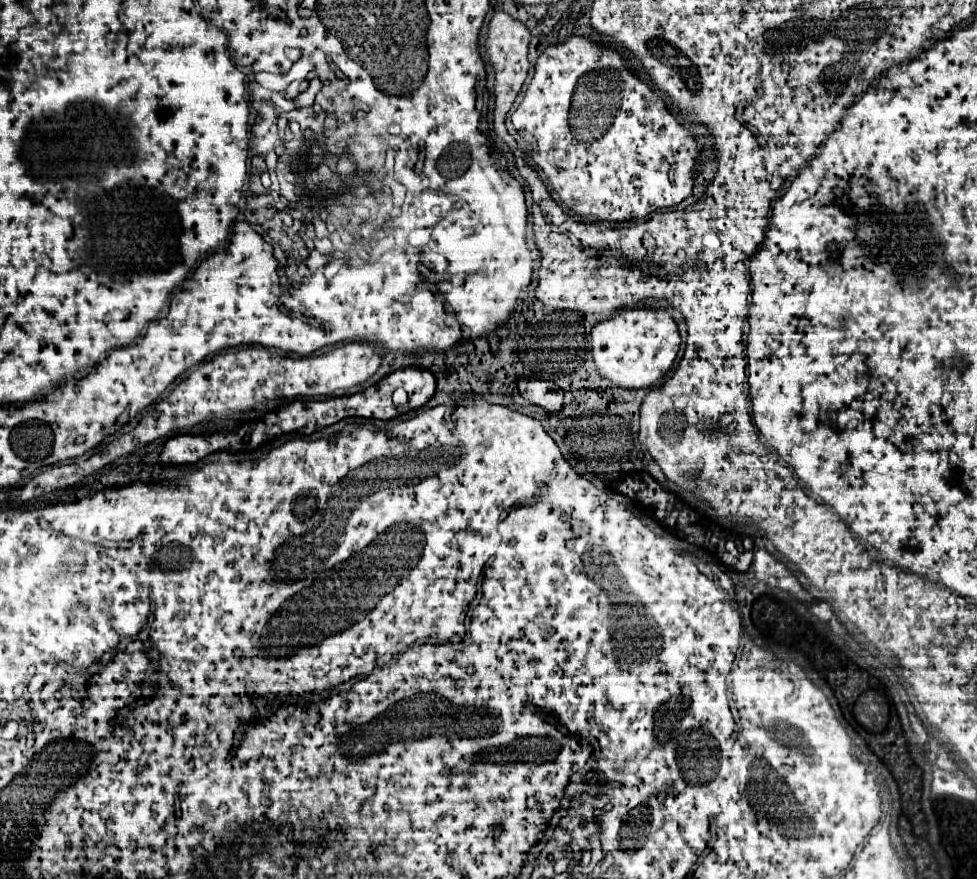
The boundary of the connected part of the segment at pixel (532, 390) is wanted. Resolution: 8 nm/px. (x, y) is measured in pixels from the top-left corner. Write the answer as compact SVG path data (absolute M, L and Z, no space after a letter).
M519 378L517 388L525 400L529 400L549 412L557 412L563 408L563 390L547 380Z

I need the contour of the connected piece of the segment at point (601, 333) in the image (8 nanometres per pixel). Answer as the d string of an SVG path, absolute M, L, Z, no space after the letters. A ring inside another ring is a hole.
M627 308L611 314L609 320L603 320L591 330L593 358L599 372L615 386L625 388L647 388L657 384L671 368L679 346L681 336L677 322L665 310L651 308Z

